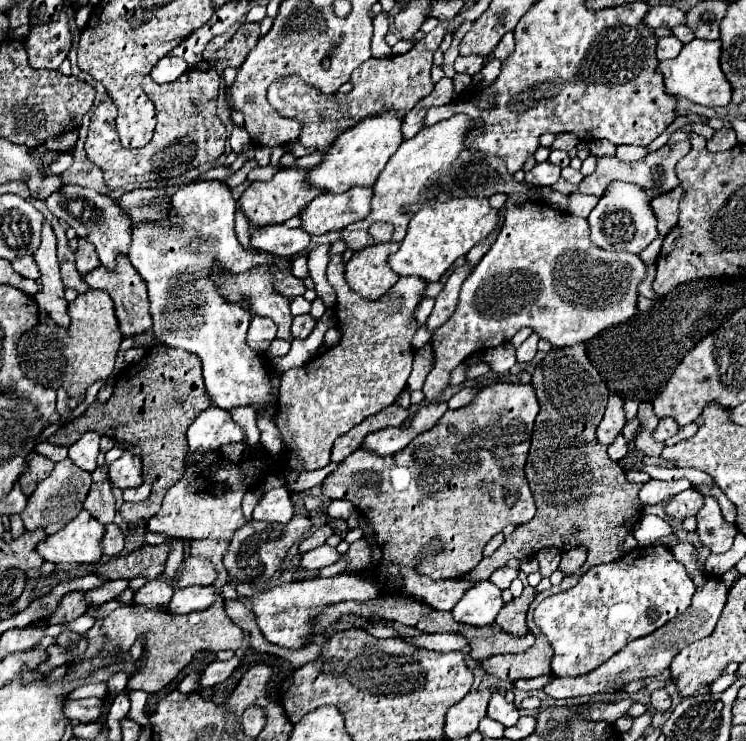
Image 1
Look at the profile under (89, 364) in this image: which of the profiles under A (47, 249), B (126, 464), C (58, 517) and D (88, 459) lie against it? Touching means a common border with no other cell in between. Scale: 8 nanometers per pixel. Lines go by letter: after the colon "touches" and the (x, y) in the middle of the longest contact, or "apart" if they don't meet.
A: touches (68, 316)
B: apart
C: apart
D: apart

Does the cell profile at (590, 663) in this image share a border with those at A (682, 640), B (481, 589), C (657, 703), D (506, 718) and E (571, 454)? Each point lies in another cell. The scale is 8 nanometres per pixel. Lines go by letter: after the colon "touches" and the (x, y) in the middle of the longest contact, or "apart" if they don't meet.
A: touches (628, 643)
B: apart
C: apart
D: apart
E: touches (604, 563)

